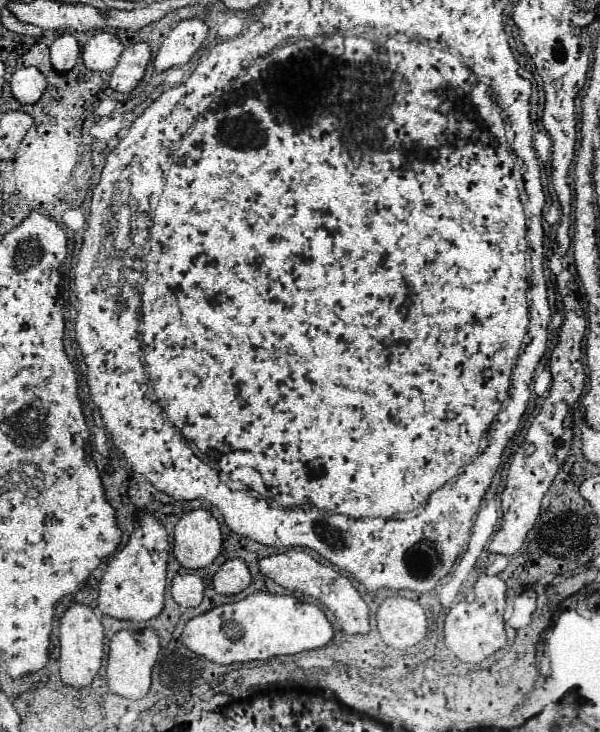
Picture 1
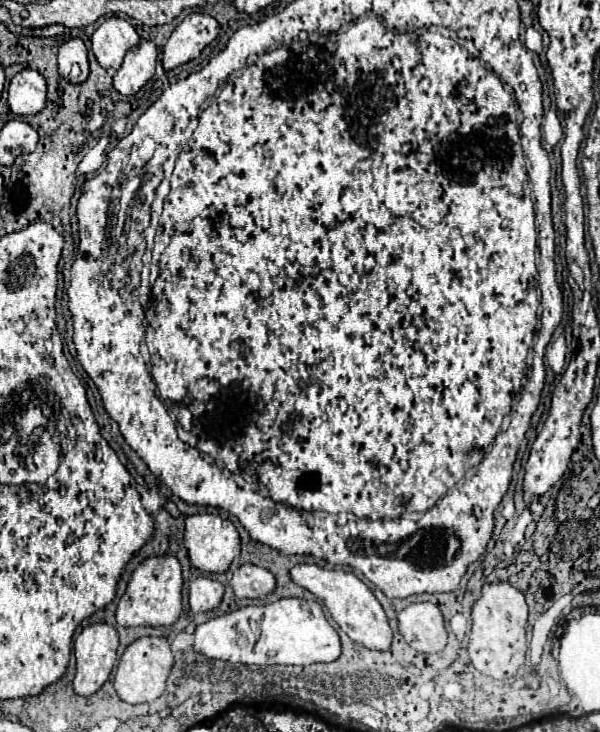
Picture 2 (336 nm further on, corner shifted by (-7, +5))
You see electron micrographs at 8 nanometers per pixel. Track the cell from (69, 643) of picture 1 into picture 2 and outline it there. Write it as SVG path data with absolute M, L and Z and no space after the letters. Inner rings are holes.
M90 623L80 631L74 641L74 693L86 697L96 693L106 683L116 661L116 649L118 633L108 623Z

